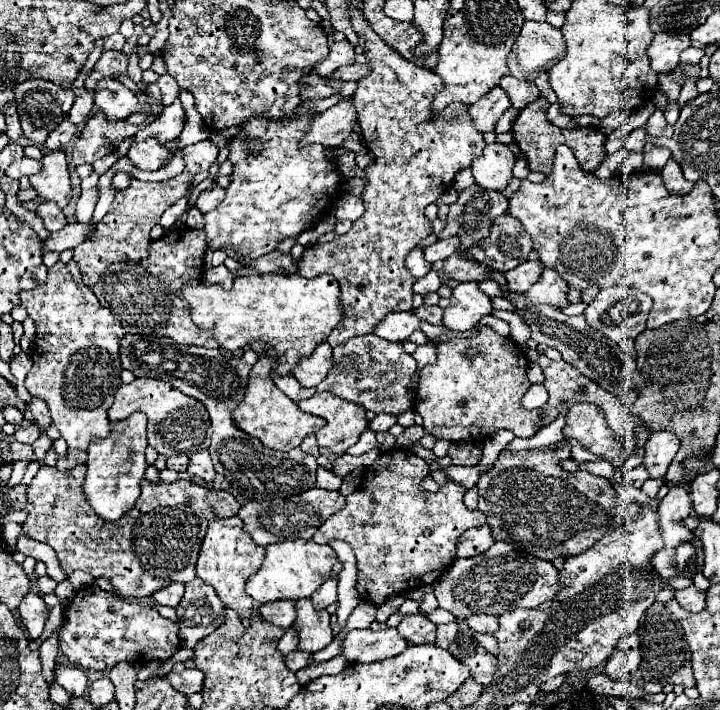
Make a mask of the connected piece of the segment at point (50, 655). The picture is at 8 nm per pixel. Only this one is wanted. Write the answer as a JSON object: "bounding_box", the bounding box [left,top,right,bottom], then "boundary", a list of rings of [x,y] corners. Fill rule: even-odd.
{"bounding_box":[39,633,59,683],"boundary":[[[53,633],[49,639],[43,641],[43,645],[39,647],[39,655],[41,655],[41,663],[43,663],[43,677],[53,683],[53,675],[55,675],[55,659],[57,659],[59,647],[57,647],[57,633]]]}

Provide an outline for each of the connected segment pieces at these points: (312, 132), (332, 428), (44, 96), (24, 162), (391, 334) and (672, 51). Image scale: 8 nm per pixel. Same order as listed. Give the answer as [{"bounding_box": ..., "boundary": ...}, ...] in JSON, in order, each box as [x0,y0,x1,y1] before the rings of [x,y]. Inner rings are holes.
[{"bounding_box":[303,99,357,147],"boundary":[[[345,99],[335,107],[319,113],[315,123],[303,137],[303,143],[323,143],[325,147],[339,147],[351,133],[357,123],[357,109],[353,99]]]},{"bounding_box":[297,393,367,455],"boundary":[[[315,393],[297,405],[299,409],[319,415],[327,421],[327,425],[317,433],[317,443],[319,447],[331,449],[335,455],[343,455],[367,429],[365,409],[355,407],[355,403],[347,403],[335,395]]]},{"bounding_box":[15,79,75,145],"boundary":[[[27,79],[15,89],[17,95],[17,113],[21,117],[23,135],[35,145],[45,143],[45,139],[55,131],[55,127],[69,115],[69,109],[75,101],[73,87],[59,87],[45,79]]]},{"bounding_box":[5,157,41,179],"boundary":[[[23,157],[23,159],[15,161],[15,163],[11,163],[11,165],[7,167],[5,175],[13,177],[13,179],[19,179],[19,177],[23,177],[23,175],[27,175],[27,177],[29,177],[29,175],[35,175],[35,173],[39,173],[39,171],[41,171],[41,161]]]},{"bounding_box":[375,311,421,341],"boundary":[[[413,311],[391,313],[375,327],[375,335],[389,341],[405,341],[413,331],[419,329],[419,325],[421,319]]]},{"bounding_box":[647,33,691,73],"boundary":[[[657,33],[653,37],[651,47],[647,49],[653,71],[669,73],[679,65],[679,55],[691,45],[689,35],[663,35]]]}]

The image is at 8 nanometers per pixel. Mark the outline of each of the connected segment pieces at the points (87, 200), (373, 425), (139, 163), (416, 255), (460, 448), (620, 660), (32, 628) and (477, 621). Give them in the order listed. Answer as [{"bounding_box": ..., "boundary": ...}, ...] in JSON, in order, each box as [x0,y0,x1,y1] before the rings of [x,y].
[{"bounding_box":[75,189,97,223],"boundary":[[[89,189],[89,191],[83,191],[79,201],[77,201],[77,209],[75,209],[75,221],[79,223],[85,223],[91,219],[93,215],[93,207],[97,203],[97,191],[95,189]]]},{"bounding_box":[369,413,395,431],"boundary":[[[377,413],[371,421],[369,421],[369,429],[373,431],[389,431],[391,425],[395,425],[395,415],[387,415],[387,413]]]},{"bounding_box":[127,139,173,171],"boundary":[[[145,139],[141,143],[133,143],[127,151],[127,157],[131,159],[131,163],[145,171],[161,169],[171,159],[171,155],[173,153],[157,139]]]},{"bounding_box":[407,249,431,279],"boundary":[[[415,249],[415,251],[411,251],[411,255],[407,255],[407,269],[411,271],[411,275],[415,279],[421,279],[431,271],[431,265],[423,259],[421,249]]]},{"bounding_box":[449,441,481,465],"boundary":[[[473,441],[453,443],[449,449],[449,457],[455,465],[477,465],[481,459],[481,447]]]},{"bounding_box":[603,633,641,679],"boundary":[[[631,633],[631,635],[623,635],[623,639],[619,639],[615,653],[609,657],[603,673],[609,675],[611,679],[627,679],[631,677],[641,663],[641,651],[639,651],[639,635]]]},{"bounding_box":[19,593,49,639],"boundary":[[[27,593],[19,605],[19,615],[27,627],[27,637],[37,639],[43,633],[49,611],[47,611],[47,605],[39,593]]]},{"bounding_box":[467,615,497,635],"boundary":[[[471,615],[467,619],[467,623],[473,631],[479,631],[479,633],[493,635],[497,631],[497,617],[495,615]]]}]

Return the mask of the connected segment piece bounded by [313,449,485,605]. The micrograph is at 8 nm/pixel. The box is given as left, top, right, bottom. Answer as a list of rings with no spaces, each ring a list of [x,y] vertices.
[[[391,449],[379,455],[379,459],[367,467],[365,479],[359,489],[347,495],[347,501],[341,511],[331,515],[323,527],[317,529],[313,541],[329,543],[331,539],[343,539],[353,547],[357,557],[357,591],[363,601],[373,605],[381,605],[387,597],[403,595],[405,591],[413,591],[425,585],[433,585],[447,567],[455,561],[455,543],[457,537],[471,529],[481,527],[485,523],[485,515],[481,511],[471,511],[463,503],[463,495],[467,489],[455,481],[447,481],[435,493],[427,493],[419,489],[421,479],[429,473],[425,459],[411,453],[409,449]]]

